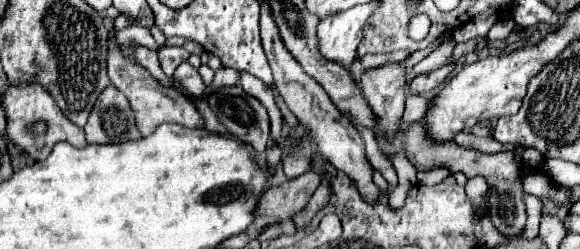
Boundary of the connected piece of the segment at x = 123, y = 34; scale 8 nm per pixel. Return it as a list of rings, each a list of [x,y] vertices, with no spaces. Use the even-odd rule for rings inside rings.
[[[135,24],[131,28],[125,28],[125,30],[119,30],[117,32],[117,40],[121,42],[121,46],[127,46],[129,42],[137,42],[141,46],[147,46],[151,50],[159,50],[159,44],[153,40],[149,28],[141,26],[141,24]]]

